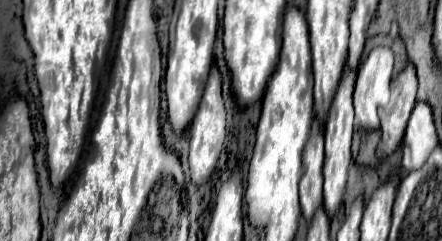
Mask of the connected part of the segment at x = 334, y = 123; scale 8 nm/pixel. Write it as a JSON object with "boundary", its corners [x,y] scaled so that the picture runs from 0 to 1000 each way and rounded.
{"boundary":[[[781,282],[781,307],[771,324],[771,357],[762,373],[762,407],[753,415],[740,523],[735,523],[735,689],[731,689],[731,730],[735,730],[735,871],[744,896],[753,896],[771,855],[776,855],[776,805],[785,772],[785,730],[790,730],[790,689],[799,672],[794,656],[794,573],[799,573],[799,357],[803,357],[803,307]]]}

